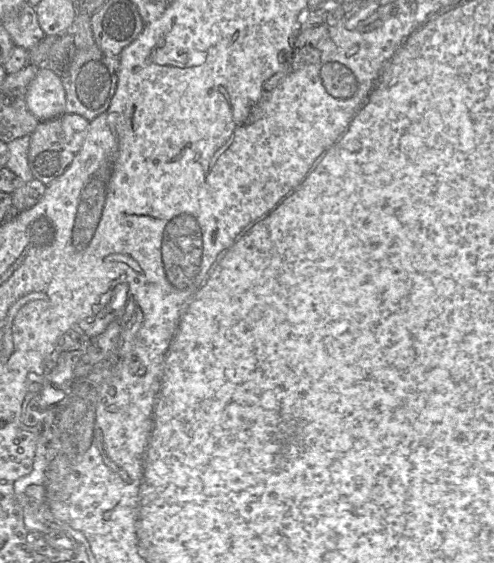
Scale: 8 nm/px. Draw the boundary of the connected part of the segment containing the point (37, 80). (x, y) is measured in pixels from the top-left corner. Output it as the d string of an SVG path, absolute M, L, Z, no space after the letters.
M40 67L26 93L28 110L39 120L47 121L65 112L66 93L61 77L46 67Z

